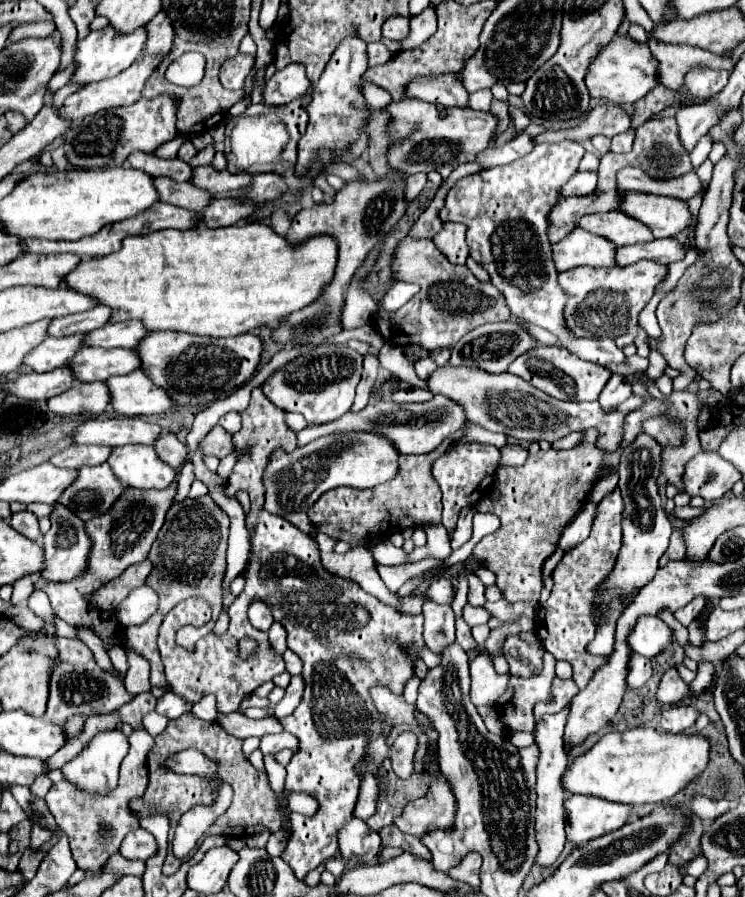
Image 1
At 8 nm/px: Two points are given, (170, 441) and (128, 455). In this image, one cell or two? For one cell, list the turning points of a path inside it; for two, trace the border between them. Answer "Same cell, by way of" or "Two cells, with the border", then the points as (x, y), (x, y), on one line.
Two cells, with the border (153, 446), (156, 455), (165, 464), (168, 464), (171, 468), (174, 468), (176, 471)

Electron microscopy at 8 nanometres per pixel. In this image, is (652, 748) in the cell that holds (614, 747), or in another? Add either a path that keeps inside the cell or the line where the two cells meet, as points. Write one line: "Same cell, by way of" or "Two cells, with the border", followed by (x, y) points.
Same cell, by way of (633, 749)

